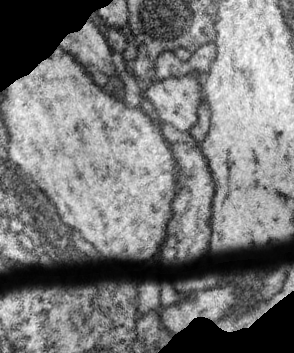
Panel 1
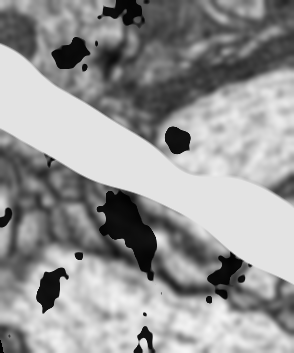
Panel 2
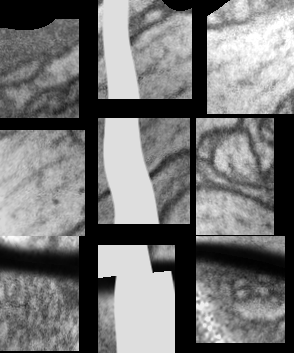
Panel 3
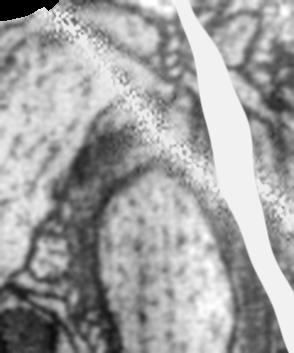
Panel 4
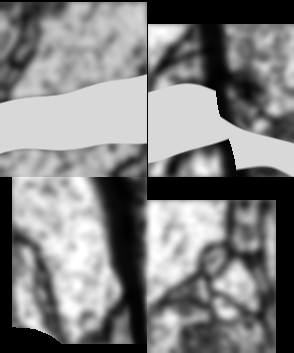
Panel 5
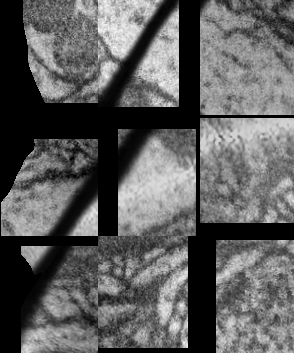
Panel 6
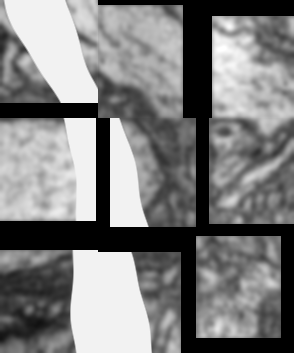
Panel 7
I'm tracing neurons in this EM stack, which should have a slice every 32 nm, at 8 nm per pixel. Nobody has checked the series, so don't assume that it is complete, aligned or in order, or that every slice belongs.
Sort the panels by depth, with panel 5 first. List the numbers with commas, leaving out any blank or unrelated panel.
5, 2, 1, 3, 6, 4, 7

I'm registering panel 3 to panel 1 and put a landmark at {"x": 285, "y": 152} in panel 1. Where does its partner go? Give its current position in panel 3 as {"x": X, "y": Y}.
{"x": 158, "y": 66}

